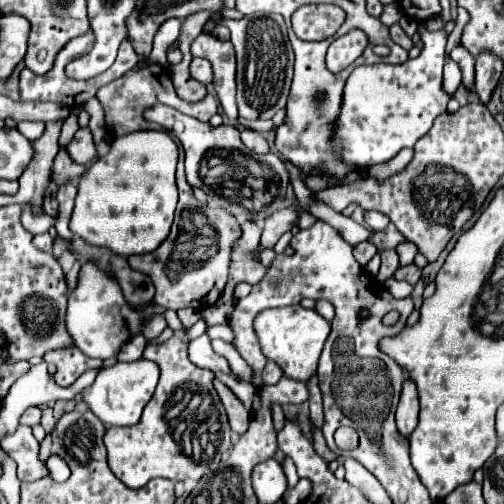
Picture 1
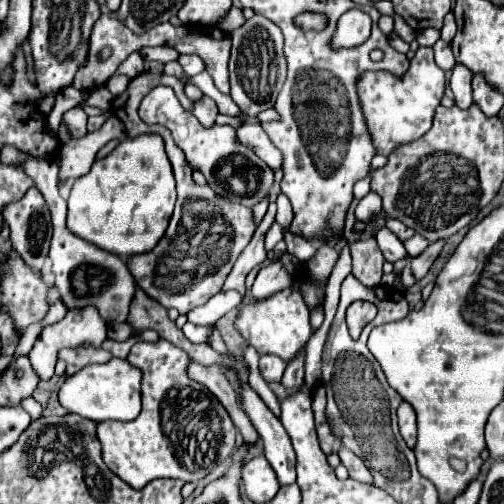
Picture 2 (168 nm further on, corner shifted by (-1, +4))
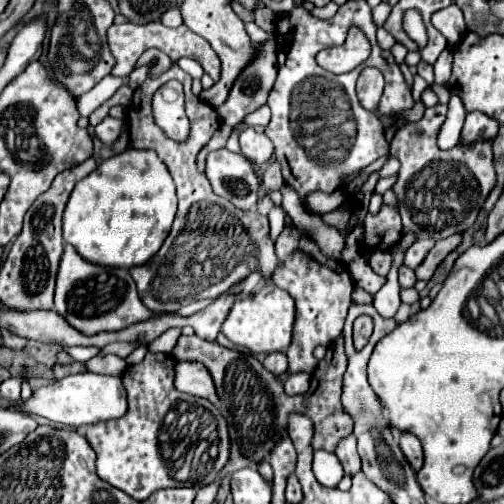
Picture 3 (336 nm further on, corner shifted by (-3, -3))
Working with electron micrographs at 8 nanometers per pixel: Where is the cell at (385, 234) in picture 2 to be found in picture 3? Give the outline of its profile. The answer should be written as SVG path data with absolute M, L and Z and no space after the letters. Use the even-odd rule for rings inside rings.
M401 265L401 267L399 267L399 285L401 285L401 287L413 287L415 281L417 281L415 273L413 273L409 267Z

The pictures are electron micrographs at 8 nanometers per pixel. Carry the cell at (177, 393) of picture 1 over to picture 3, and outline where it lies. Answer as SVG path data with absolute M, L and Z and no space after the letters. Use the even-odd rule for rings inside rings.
M147 351L141 363L127 367L123 385L129 395L127 415L117 421L103 421L87 427L87 441L97 453L97 475L137 501L143 501L165 487L209 485L227 465L231 449L227 419L223 419L221 411L211 401L187 395L175 387L175 359L167 353Z

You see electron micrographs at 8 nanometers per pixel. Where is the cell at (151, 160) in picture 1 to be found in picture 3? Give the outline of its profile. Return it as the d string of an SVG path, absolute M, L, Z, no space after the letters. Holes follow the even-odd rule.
M131 147L105 159L75 185L63 213L63 239L91 263L125 269L143 265L163 245L177 206L175 183L165 163L155 151Z

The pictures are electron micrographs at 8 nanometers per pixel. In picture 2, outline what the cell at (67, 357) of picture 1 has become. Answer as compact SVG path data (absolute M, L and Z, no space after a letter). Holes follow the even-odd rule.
M65 348L59 351L58 358L67 362L67 374L73 374L89 362L109 362L113 354L103 348Z

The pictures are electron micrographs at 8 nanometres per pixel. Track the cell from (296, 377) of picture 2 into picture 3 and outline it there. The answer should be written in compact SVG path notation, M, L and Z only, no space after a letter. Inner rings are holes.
M295 225L283 229L283 233L277 239L275 251L279 257L279 267L275 269L273 283L285 289L295 299L295 307L297 307L293 341L287 349L289 373L301 373L301 371L313 373L317 367L313 349L317 345L331 345L333 339L341 335L355 285L347 267L339 261L321 255L317 243L307 233L299 233Z

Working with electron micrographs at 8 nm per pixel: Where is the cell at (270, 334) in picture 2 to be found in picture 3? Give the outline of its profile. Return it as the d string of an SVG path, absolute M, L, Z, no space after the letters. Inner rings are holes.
M265 285L259 291L255 291L253 299L247 297L233 305L221 331L235 345L247 347L253 353L269 355L275 351L285 351L291 345L293 323L295 323L295 301L291 299L291 295L287 295L287 291L275 285Z

